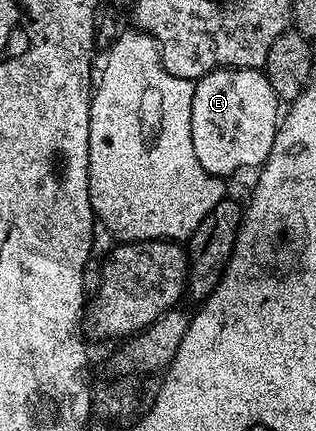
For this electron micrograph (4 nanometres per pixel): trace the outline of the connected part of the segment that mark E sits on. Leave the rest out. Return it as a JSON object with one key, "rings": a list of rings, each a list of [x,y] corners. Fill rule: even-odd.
{"rings":[[[216,68],[215,71],[202,76],[193,85],[193,101],[191,102],[191,142],[195,146],[195,158],[203,170],[212,176],[229,178],[232,172],[240,168],[260,169],[271,154],[271,146],[275,142],[279,123],[279,101],[275,90],[271,90],[271,82],[264,71],[256,68]]]}

